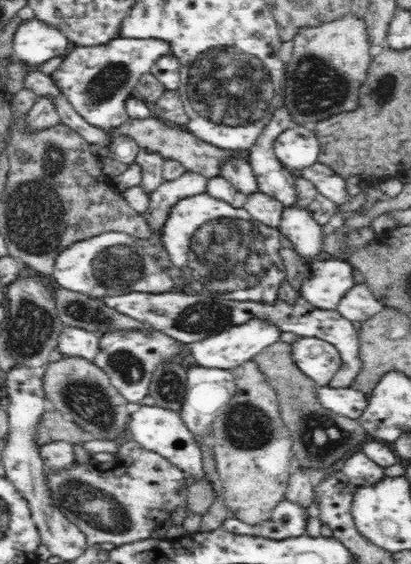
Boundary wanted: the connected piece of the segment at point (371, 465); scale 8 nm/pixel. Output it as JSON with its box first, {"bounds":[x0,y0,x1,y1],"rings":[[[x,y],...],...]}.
{"bounds":[341,449,385,487],"rings":[[[360,449],[343,460],[341,470],[356,487],[372,486],[385,477],[384,468],[370,460]]]}

